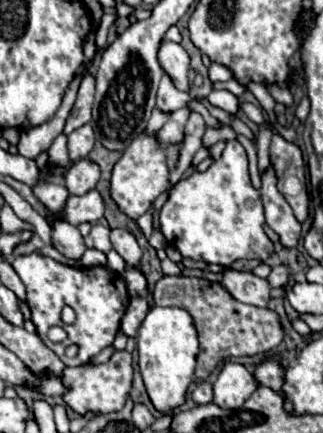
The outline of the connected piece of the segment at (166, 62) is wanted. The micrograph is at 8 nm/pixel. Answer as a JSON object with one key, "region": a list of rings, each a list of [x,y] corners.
{"region":[[[164,42],[160,46],[158,58],[160,58],[160,64],[166,70],[166,74],[172,78],[174,86],[182,92],[190,92],[190,80],[188,80],[190,56],[188,56],[188,52],[176,42]]]}

